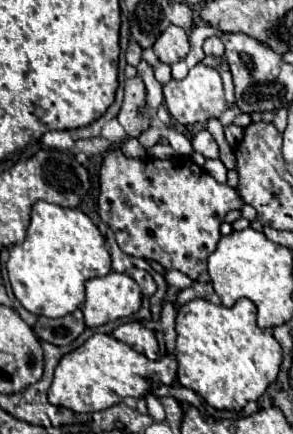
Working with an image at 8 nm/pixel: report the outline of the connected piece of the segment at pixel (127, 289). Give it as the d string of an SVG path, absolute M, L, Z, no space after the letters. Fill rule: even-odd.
M111 271L85 283L85 325L97 327L121 317L129 317L141 307L139 285L127 273Z

